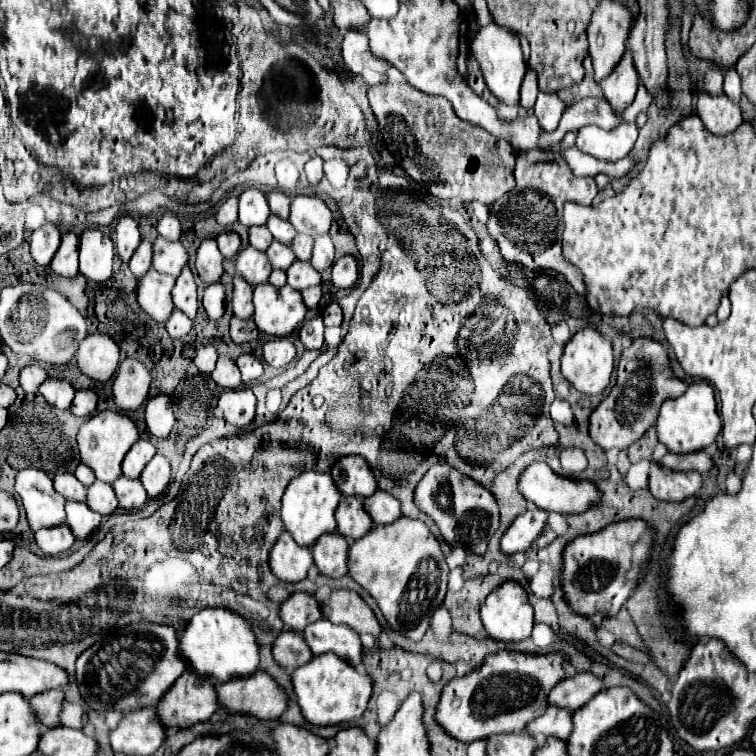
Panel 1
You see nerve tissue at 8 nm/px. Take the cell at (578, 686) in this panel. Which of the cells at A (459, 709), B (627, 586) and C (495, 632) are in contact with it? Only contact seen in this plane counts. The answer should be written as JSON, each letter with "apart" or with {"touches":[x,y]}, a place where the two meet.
{"A":{"touches":[552,689]},"B":"apart","C":"apart"}

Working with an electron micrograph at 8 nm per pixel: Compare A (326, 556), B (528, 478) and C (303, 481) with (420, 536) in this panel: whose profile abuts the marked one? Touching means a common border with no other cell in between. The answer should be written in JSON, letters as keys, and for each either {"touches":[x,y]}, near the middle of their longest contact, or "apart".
{"A":{"touches":[347,558]},"B":"apart","C":"apart"}

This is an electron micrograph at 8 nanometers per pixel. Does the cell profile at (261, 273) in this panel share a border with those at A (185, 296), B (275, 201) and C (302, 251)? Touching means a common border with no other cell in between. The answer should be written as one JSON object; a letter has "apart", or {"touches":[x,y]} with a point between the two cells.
{"A":"apart","B":"apart","C":"apart"}

